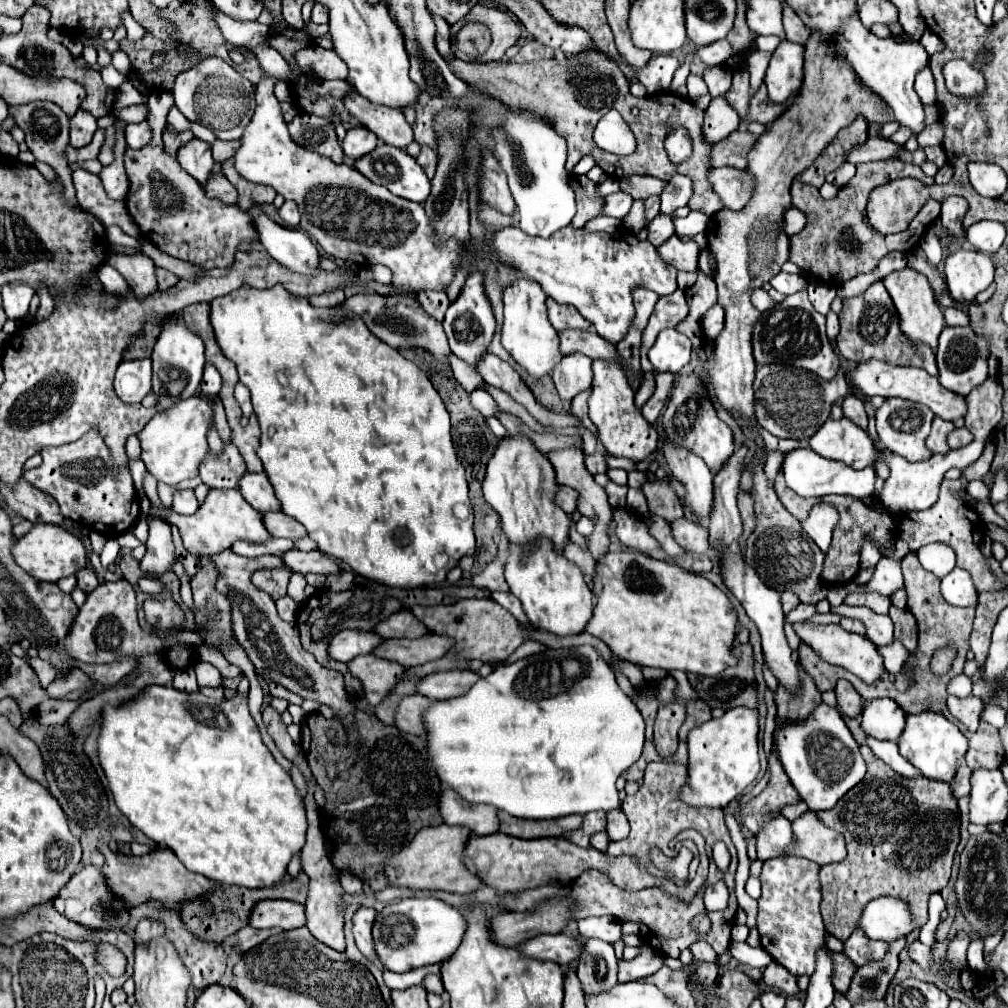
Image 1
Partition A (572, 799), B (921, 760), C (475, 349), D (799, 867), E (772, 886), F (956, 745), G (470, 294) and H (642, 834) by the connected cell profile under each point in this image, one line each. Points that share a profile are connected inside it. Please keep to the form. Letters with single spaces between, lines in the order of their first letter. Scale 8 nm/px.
A
B F
C G
D E
H

